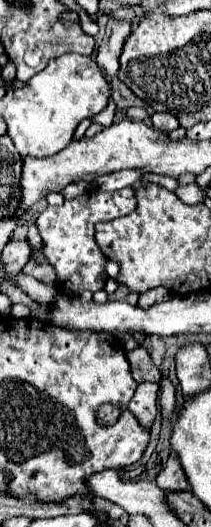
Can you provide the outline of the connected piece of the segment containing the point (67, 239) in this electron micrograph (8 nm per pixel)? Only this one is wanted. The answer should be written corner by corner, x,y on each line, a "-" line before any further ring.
122,188
120,192
88,190
86,194
74,200
66,200
62,206
48,206
38,216
36,224
44,242
44,254
50,266
56,270
56,284
60,292
80,296
84,290
96,292
104,288
106,256
100,252
98,244
94,244
94,226
98,222
108,222
118,216
126,216
134,210
136,210
136,198
132,188

